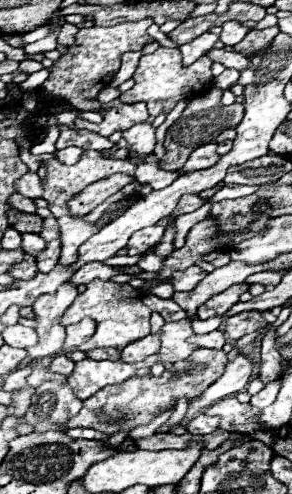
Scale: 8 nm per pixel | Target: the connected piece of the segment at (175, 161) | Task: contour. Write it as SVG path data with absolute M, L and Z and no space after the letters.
M210 87L208 91L204 91L202 95L194 97L190 101L190 105L182 111L180 119L166 131L166 141L164 141L164 147L166 147L166 155L162 157L160 161L160 167L166 169L166 171L178 171L184 167L188 155L204 145L204 143L210 143L216 139L216 135L220 135L224 129L228 127L236 127L244 115L244 105L242 103L232 103L228 107L224 107L220 103L220 97L222 97L222 91L218 87Z

